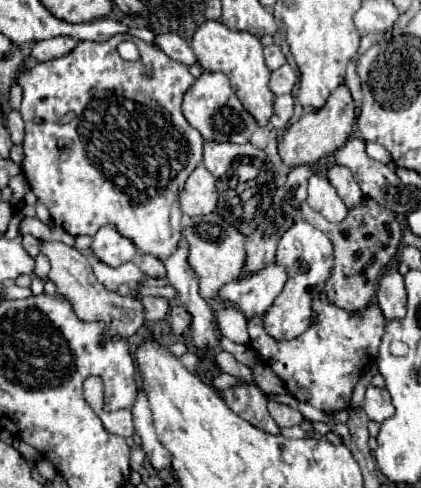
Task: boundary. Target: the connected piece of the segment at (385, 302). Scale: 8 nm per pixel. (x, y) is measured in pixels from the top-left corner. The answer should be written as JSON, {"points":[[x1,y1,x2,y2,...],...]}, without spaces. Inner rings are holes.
{"points":[[385,271,377,285,377,303,385,319,405,315,405,281,399,271]]}

